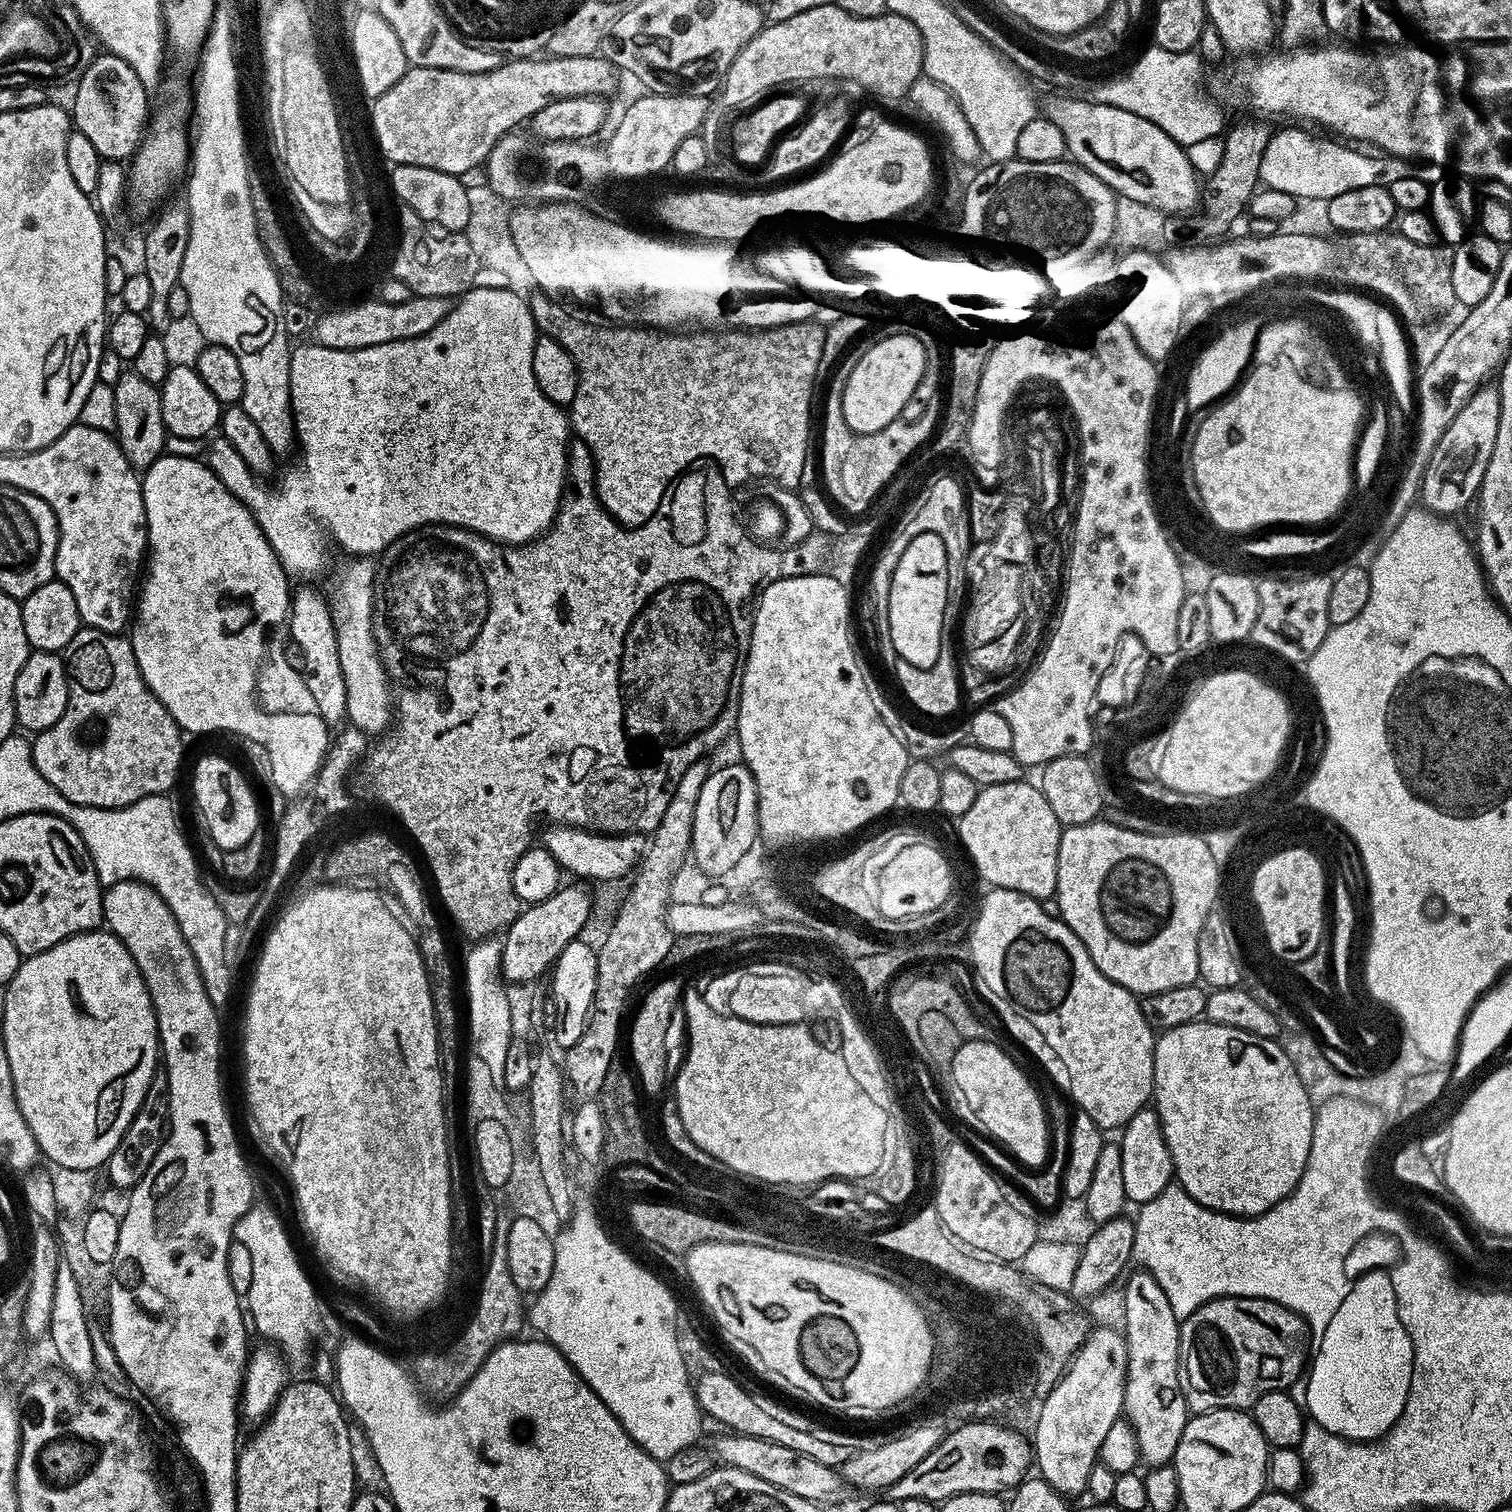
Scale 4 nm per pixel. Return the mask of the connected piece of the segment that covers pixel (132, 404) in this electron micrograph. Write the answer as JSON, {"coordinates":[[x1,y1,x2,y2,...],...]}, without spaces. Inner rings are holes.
{"coordinates":[[125,370,120,374,120,380,112,385,114,392,114,414,116,427,114,435,120,445,126,462,134,470,146,470,158,459,164,449,166,429,162,418,162,402,157,385,142,378,135,370]]}

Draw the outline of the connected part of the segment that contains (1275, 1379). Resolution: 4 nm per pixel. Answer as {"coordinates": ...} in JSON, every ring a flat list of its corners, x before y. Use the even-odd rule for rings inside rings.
{"coordinates":[[1221,1296,1219,1300,1204,1303,1200,1312,1206,1322,1198,1323,1193,1332,1188,1322,1181,1323,1180,1363,1186,1369,1189,1409,1198,1412,1213,1408,1248,1410,1262,1394,1291,1389,1299,1376,1301,1379,1310,1356,1308,1321,1298,1312,1268,1302,1257,1314,1256,1325,1248,1324,1248,1304,1244,1298,1234,1303,1233,1297],[1251,1340,1256,1345,1248,1348],[1228,1343,1232,1343,1232,1348]]}

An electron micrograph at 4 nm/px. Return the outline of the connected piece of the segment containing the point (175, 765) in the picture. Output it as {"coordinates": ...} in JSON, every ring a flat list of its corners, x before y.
{"coordinates":[[82,626,74,634,74,638,70,638,68,643,66,667,68,670,68,705,66,710,62,714,62,718,58,718,58,722,54,722,54,726,50,726,46,731,39,733,31,741,34,766,42,774,42,778,46,778,46,782,50,782,50,786,54,786,54,790,58,790,58,794,65,796,71,804,81,804,87,808,125,808,126,805,138,802,147,796,171,793,171,788,176,784,176,771,180,768,180,736,182,737,182,729,142,678,136,655,132,649,131,639,124,634,103,632,97,628]]}

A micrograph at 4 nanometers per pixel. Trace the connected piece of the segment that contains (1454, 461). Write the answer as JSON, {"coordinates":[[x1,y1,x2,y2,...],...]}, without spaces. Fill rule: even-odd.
{"coordinates":[[1485,382,1469,398,1466,406,1458,410,1454,422,1446,426,1422,473,1422,504,1427,511,1437,516,1452,518,1455,517,1455,512,1462,511,1471,500,1473,503,1477,499,1488,459,1499,434,1499,408,1497,385]]}

